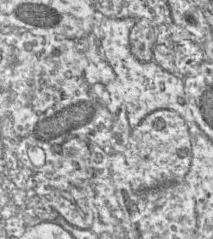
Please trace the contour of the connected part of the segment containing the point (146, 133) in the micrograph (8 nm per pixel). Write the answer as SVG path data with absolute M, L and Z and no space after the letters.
M155 110L146 115L130 134L126 151L130 186L134 191L147 191L160 185L183 181L190 168L191 158L192 146L185 120L173 110Z

